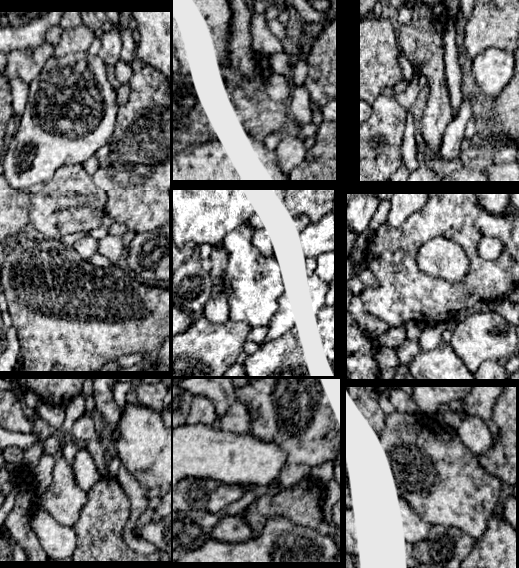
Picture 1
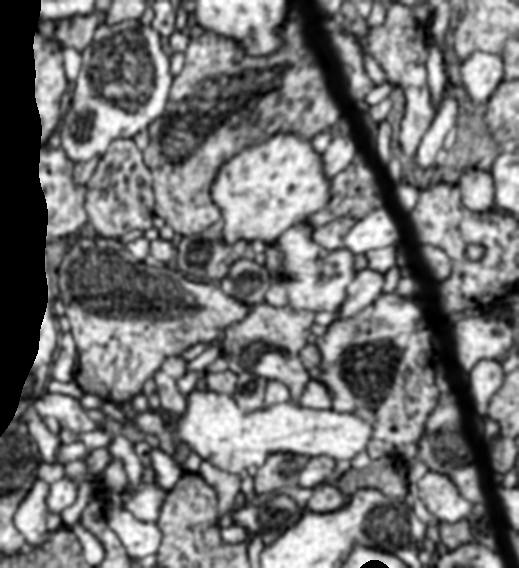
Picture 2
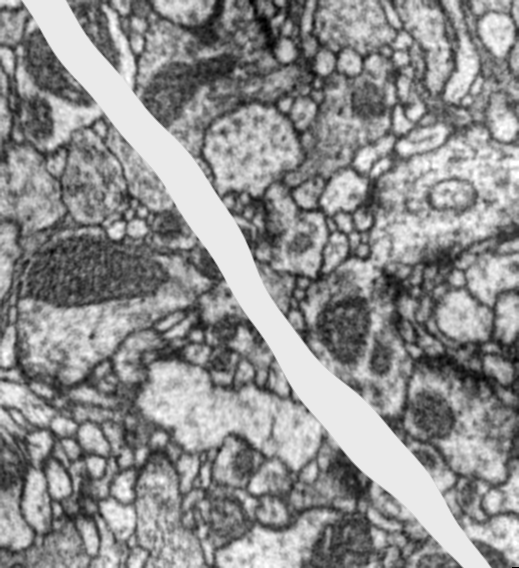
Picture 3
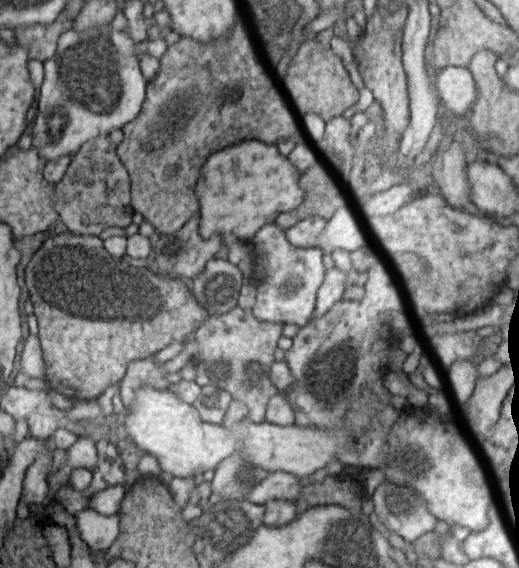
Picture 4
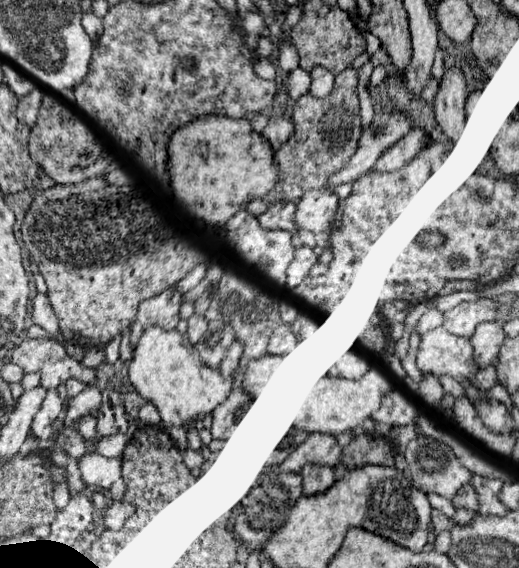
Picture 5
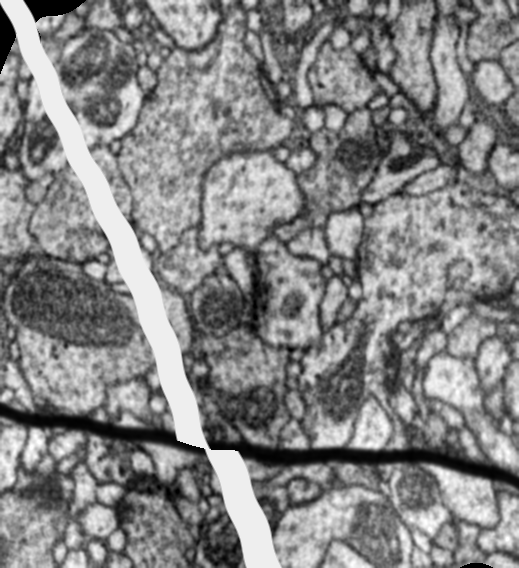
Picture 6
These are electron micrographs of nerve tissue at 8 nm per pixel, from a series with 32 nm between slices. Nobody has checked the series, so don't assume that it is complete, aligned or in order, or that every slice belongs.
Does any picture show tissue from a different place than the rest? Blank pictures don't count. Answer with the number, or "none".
none

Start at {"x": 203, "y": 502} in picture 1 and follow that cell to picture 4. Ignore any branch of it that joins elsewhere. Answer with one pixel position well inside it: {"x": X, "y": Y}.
{"x": 236, "y": 477}

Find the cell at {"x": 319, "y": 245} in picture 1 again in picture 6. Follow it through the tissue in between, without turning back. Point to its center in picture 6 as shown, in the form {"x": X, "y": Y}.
{"x": 345, "y": 231}

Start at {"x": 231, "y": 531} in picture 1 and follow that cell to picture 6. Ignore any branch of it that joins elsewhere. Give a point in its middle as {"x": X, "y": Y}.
{"x": 302, "y": 492}

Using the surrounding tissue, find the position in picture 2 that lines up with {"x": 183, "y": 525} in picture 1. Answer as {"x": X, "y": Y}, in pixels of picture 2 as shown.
{"x": 278, "y": 504}

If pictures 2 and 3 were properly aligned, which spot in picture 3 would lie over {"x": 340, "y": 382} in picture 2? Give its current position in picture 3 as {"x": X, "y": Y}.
{"x": 319, "y": 346}

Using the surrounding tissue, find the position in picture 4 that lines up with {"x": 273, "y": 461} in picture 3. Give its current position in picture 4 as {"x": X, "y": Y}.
{"x": 277, "y": 474}

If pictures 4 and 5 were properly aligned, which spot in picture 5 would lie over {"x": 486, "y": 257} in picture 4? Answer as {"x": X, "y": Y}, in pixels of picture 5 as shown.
{"x": 509, "y": 227}

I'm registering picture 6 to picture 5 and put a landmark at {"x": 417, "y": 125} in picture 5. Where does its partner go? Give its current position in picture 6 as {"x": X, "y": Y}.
{"x": 440, "y": 164}

